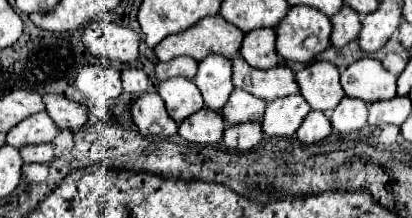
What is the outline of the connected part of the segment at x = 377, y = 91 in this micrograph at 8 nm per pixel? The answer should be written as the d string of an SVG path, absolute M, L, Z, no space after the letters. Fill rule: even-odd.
M364 57L340 75L340 85L348 97L358 97L366 103L386 101L396 95L396 75L388 73L374 57Z

